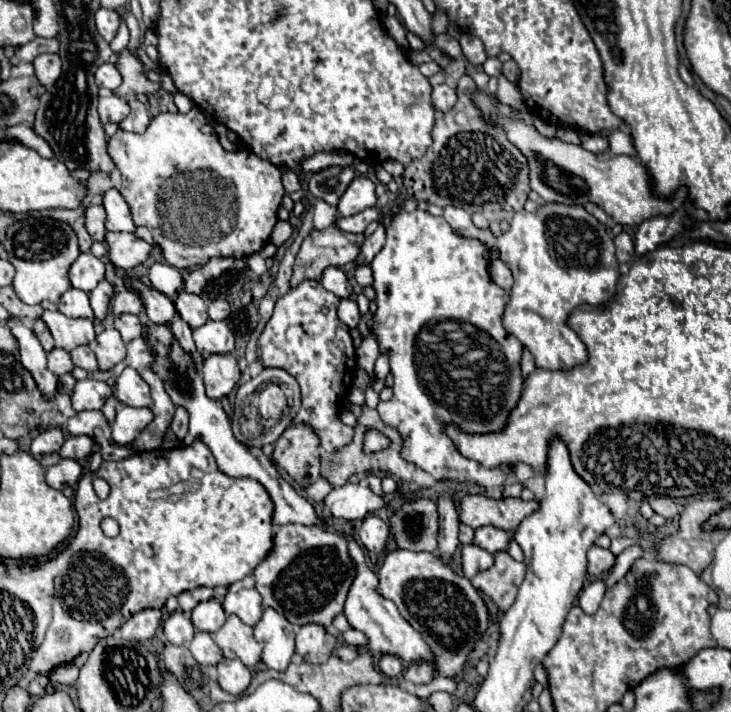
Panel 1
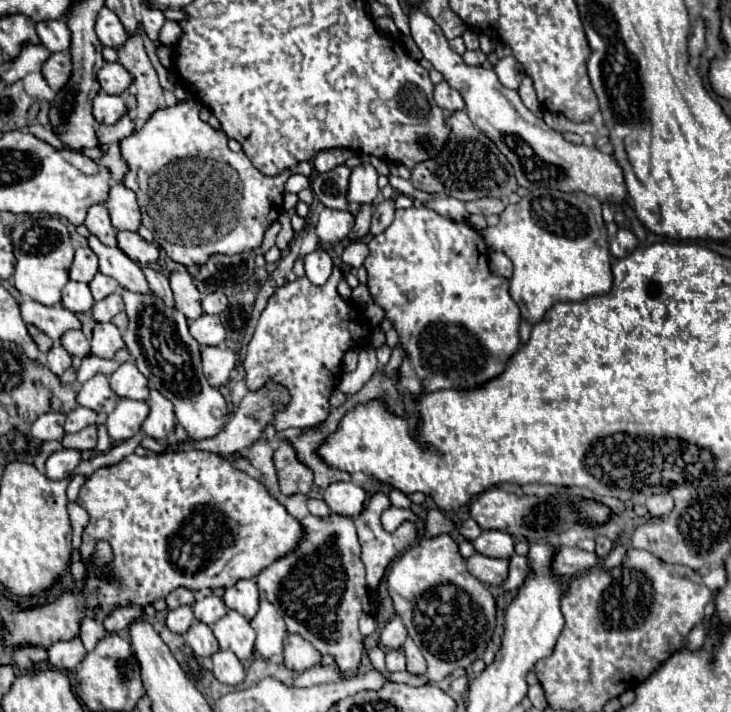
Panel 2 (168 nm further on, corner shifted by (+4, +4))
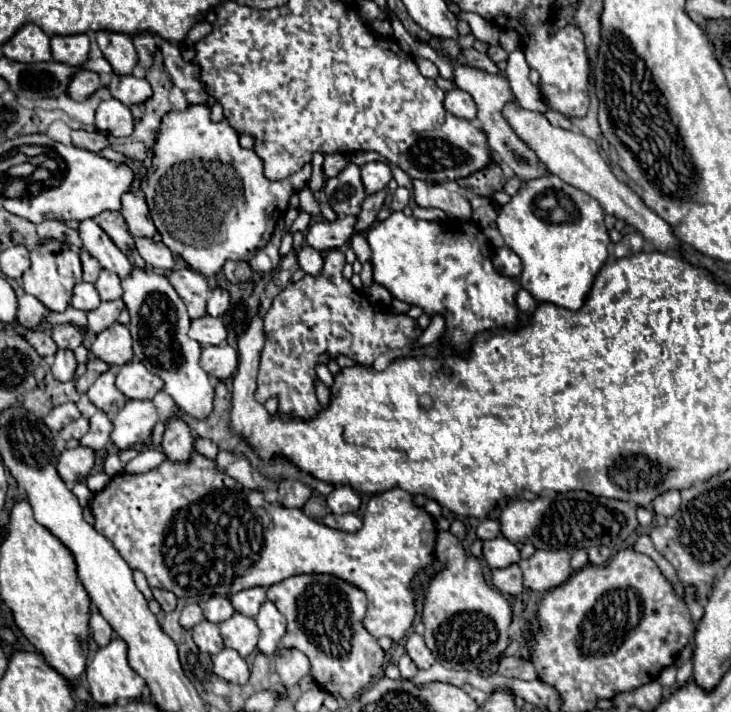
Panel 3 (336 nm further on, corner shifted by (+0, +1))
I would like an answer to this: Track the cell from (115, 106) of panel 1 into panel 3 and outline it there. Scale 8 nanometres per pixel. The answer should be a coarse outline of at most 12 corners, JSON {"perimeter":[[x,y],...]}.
{"perimeter":[[118,99],[96,109],[96,129],[114,137],[134,131],[130,109]]}

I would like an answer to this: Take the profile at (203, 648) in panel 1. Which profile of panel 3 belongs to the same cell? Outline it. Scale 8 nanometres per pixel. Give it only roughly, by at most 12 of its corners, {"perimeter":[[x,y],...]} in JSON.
{"perimeter":[[204,619],[192,629],[200,651],[214,655],[224,649],[216,623]]}

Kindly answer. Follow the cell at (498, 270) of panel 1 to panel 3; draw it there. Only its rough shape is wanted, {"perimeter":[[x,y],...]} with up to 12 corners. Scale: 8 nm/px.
{"perimeter":[[508,247],[496,249],[494,267],[502,275],[516,279],[522,261]]}

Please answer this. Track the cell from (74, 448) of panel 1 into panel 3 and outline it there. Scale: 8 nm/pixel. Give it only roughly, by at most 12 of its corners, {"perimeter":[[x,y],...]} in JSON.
{"perimeter":[[98,409],[90,417],[90,431],[80,445],[94,451],[110,441],[112,421]]}

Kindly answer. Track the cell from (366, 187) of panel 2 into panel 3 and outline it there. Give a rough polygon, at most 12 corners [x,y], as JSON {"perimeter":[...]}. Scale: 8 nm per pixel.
{"perimeter":[[384,161],[366,163],[362,181],[368,193],[386,189],[392,169]]}

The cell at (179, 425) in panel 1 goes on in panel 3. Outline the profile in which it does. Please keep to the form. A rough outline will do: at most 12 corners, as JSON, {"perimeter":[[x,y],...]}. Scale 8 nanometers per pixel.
{"perimeter":[[196,437],[194,447],[200,455],[216,459],[218,445]]}

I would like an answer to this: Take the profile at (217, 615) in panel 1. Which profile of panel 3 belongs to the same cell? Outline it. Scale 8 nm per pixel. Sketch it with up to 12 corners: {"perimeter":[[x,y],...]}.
{"perimeter":[[214,595],[204,605],[204,617],[222,623],[234,615],[228,597]]}

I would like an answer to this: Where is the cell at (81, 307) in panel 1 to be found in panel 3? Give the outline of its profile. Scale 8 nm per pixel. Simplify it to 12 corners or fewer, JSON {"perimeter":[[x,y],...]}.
{"perimeter":[[92,283],[74,287],[72,307],[92,311],[100,305]]}

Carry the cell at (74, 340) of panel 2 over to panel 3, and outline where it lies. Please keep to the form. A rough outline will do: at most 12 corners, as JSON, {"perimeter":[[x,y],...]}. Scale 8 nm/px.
{"perimeter":[[52,327],[52,339],[60,349],[76,349],[82,345],[80,327]]}

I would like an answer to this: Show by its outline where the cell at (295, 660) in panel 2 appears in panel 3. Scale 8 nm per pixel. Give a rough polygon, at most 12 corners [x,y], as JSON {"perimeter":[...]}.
{"perimeter":[[278,649],[274,669],[286,689],[308,675],[310,663],[302,651]]}

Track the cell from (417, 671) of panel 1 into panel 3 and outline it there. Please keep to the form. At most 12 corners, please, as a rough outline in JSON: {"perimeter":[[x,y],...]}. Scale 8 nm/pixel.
{"perimeter":[[412,633],[406,641],[406,653],[418,665],[428,669],[436,663],[424,637]]}

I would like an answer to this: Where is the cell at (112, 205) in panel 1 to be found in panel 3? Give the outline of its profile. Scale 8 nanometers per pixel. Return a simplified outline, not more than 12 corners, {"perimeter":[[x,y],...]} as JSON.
{"perimeter":[[134,193],[122,195],[122,215],[132,237],[154,237],[148,205]]}

